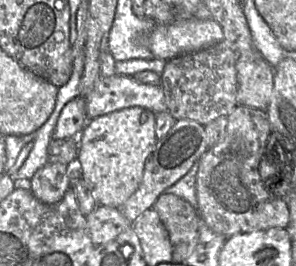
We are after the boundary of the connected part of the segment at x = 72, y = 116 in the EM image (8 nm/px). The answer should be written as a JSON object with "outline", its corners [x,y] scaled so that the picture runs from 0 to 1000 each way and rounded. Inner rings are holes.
{"outline":[[[264,361],[209,410],[176,523],[260,519],[294,459],[287,376]]]}

